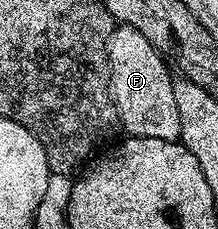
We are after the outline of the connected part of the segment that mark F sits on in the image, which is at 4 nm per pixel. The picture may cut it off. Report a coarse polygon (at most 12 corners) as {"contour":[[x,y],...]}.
{"contour":[[113,26],[108,82],[129,136],[179,140],[174,75],[138,29]]}

